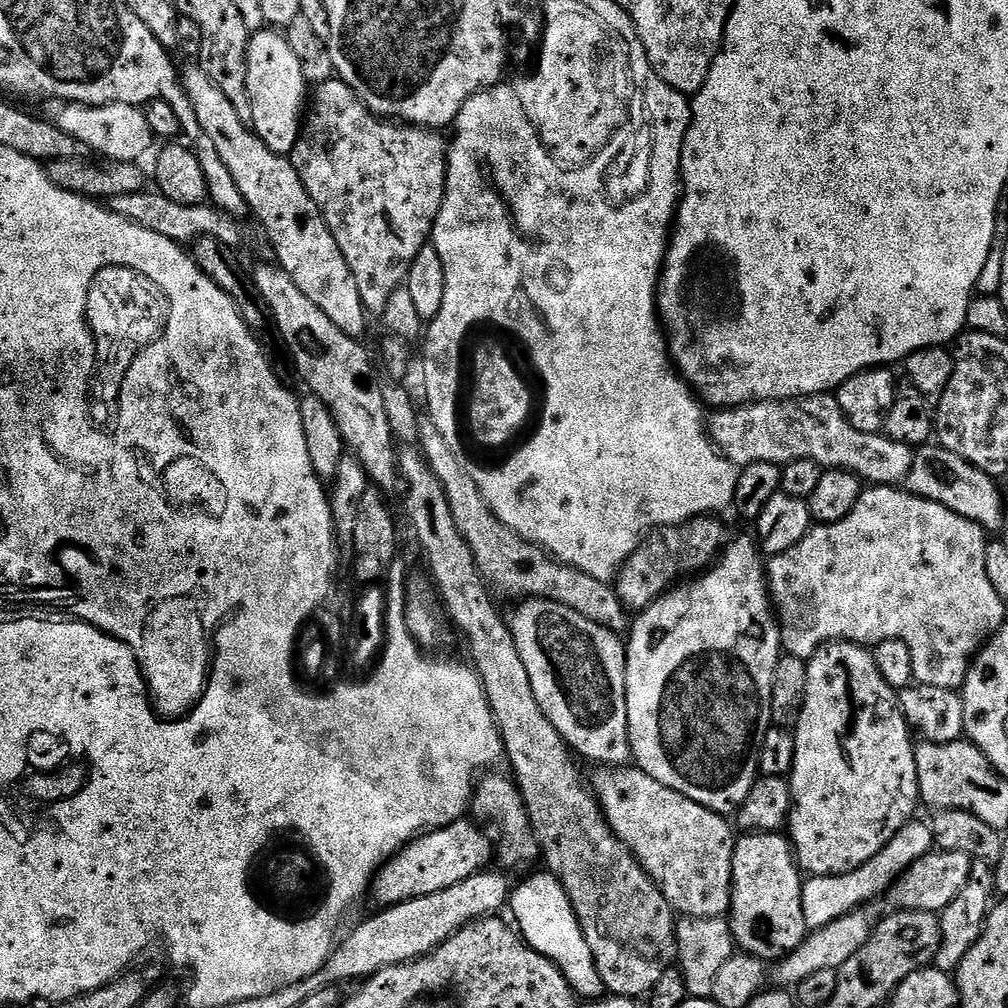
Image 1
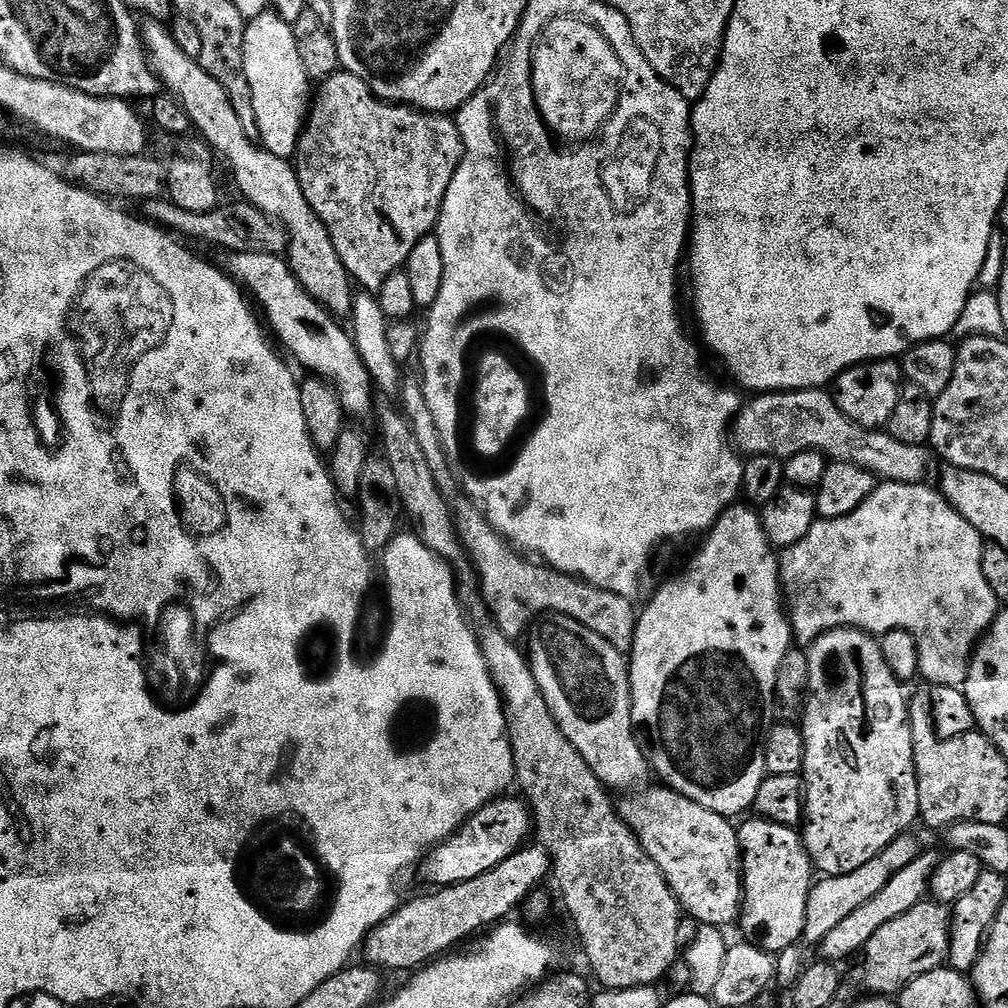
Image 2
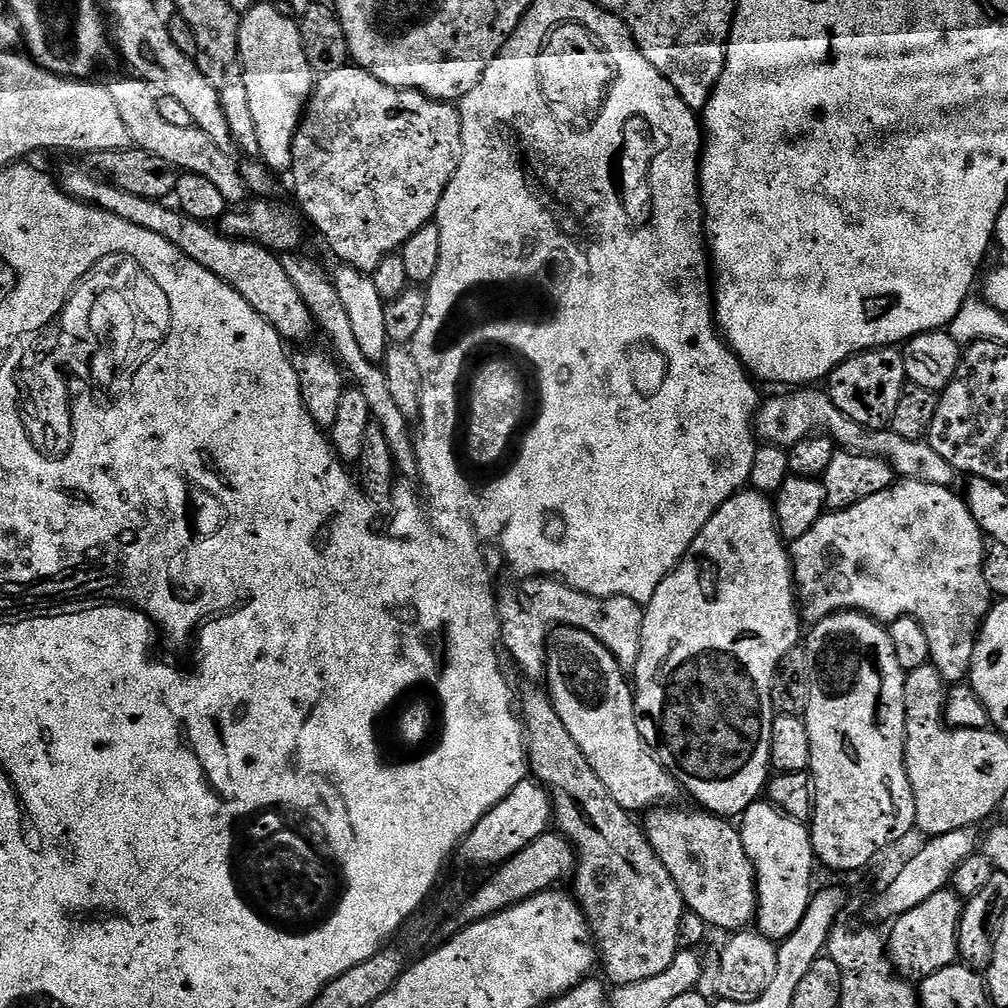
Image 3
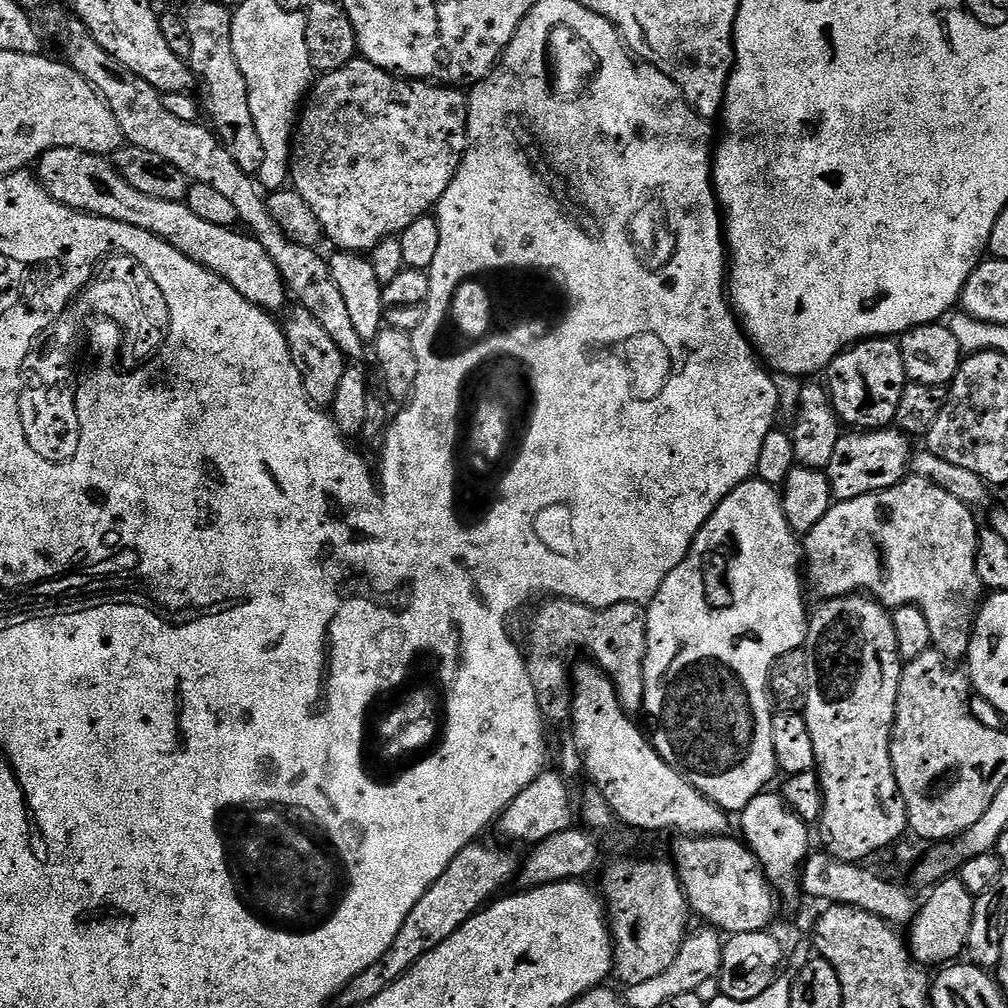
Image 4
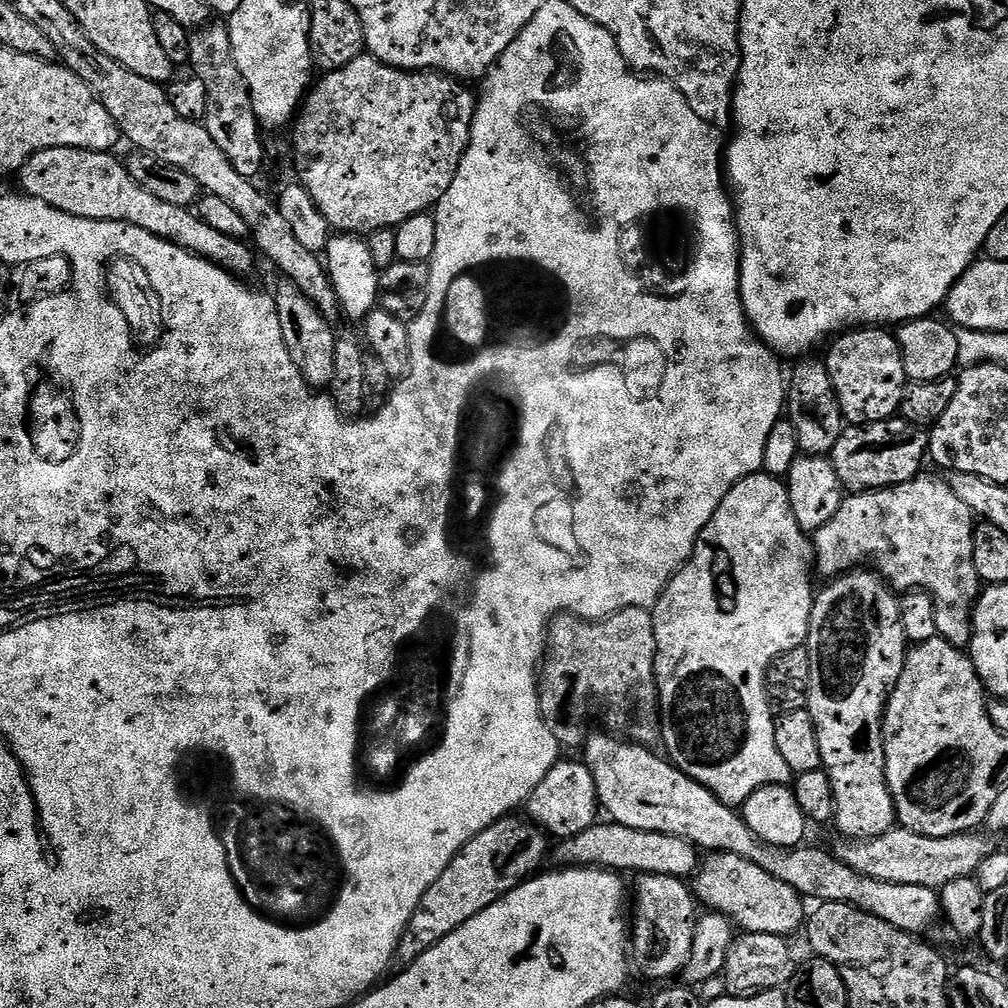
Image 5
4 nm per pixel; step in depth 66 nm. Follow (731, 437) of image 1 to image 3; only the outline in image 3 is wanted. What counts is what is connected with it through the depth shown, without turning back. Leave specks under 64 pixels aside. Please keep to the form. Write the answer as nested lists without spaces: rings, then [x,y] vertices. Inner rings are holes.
[[[792,390],[789,396],[772,396],[763,401],[760,411],[754,421],[754,432],[763,443],[773,444],[782,449],[789,449],[808,437],[823,434],[836,445],[837,449],[846,452],[857,452],[867,456],[883,456],[891,466],[893,473],[900,480],[926,482],[930,486],[952,488],[958,473],[946,458],[941,458],[935,452],[934,446],[928,444],[927,439],[911,440],[902,438],[891,430],[873,430],[863,428],[854,418],[846,418],[838,406],[828,397],[827,391]]]

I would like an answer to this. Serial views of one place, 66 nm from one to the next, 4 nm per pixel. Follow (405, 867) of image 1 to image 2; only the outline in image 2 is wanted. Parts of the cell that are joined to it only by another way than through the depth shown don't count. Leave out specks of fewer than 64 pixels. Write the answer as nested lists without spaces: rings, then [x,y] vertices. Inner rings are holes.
[[[496,798],[478,809],[473,816],[461,824],[456,833],[436,845],[425,855],[419,865],[418,872],[424,875],[428,886],[448,888],[451,884],[470,882],[470,878],[478,878],[478,874],[486,874],[486,870],[494,870],[510,854],[525,847],[527,836],[534,832],[534,821],[531,811],[523,799],[504,800]]]

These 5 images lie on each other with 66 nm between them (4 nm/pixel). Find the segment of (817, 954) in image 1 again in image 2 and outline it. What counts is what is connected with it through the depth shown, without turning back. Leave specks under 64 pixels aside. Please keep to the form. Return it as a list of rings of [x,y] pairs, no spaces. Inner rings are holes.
[[[928,850],[921,851],[920,855],[914,858],[905,869],[894,874],[890,878],[890,882],[886,883],[886,886],[882,887],[874,898],[867,899],[858,910],[851,911],[830,934],[827,934],[822,943],[823,959],[829,962],[841,962],[840,960],[854,952],[863,953],[866,942],[870,942],[870,938],[874,938],[874,933],[882,930],[882,926],[886,926],[886,922],[894,922],[894,918],[906,914],[906,910],[910,910],[929,895],[932,875],[937,863],[938,856]]]

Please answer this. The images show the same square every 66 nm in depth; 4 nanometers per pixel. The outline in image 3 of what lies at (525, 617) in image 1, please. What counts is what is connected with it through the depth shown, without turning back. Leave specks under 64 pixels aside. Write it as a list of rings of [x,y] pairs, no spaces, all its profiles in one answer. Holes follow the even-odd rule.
[[[557,628],[548,637],[548,657],[544,671],[546,691],[552,697],[552,705],[558,718],[562,718],[562,726],[570,730],[570,738],[578,742],[578,750],[586,754],[586,762],[590,762],[594,774],[602,778],[602,786],[610,790],[610,798],[614,798],[618,806],[633,814],[644,814],[665,802],[675,801],[672,799],[678,793],[676,779],[661,766],[653,749],[642,738],[636,725],[633,685],[629,677],[628,680],[624,677],[627,676],[625,669],[620,667],[610,650],[606,650],[596,638],[577,628]]]

